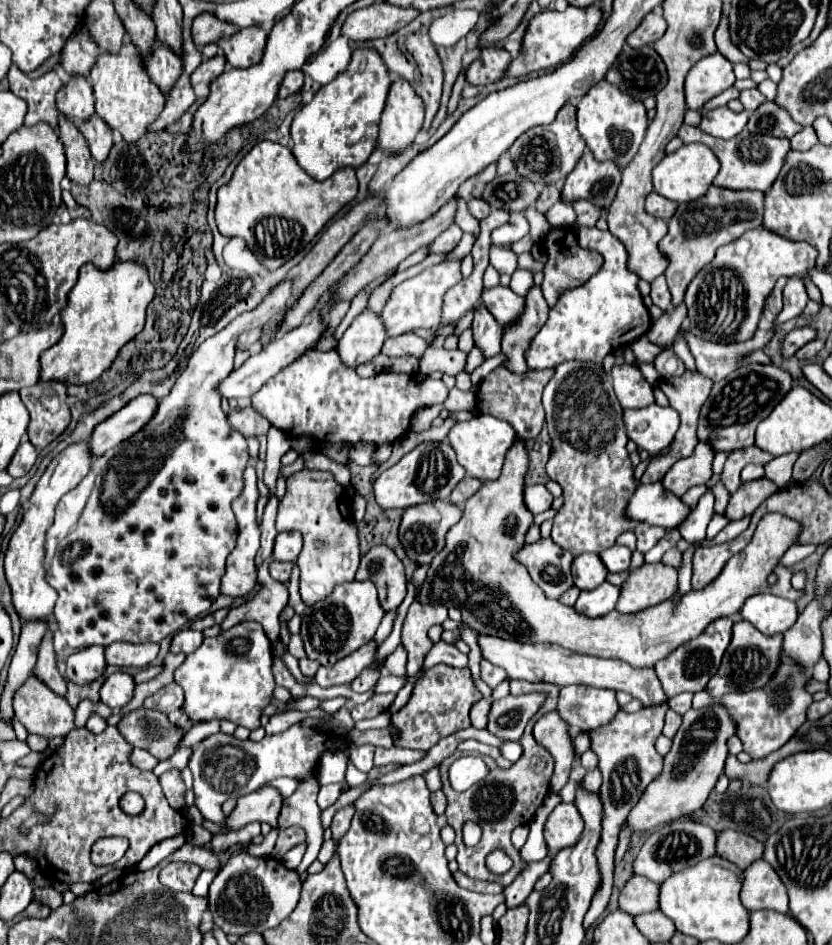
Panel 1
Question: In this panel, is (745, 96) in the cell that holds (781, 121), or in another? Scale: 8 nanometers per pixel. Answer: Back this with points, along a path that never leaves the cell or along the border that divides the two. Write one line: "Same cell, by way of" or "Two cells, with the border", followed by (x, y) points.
Two cells, with the border (750, 114), (752, 114), (758, 107), (760, 107), (761, 104), (764, 104), (767, 100)

